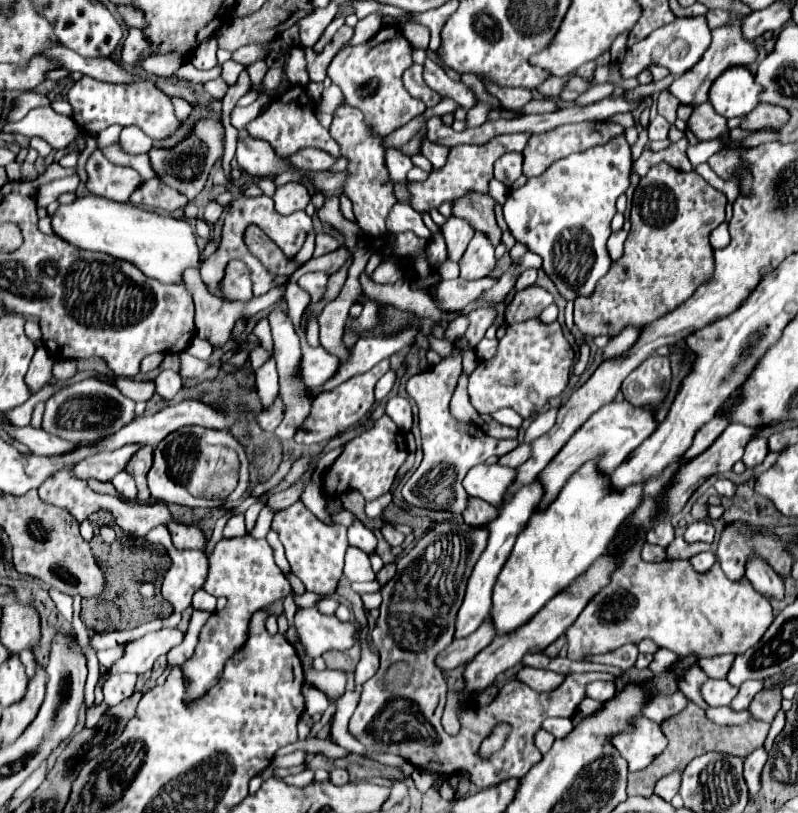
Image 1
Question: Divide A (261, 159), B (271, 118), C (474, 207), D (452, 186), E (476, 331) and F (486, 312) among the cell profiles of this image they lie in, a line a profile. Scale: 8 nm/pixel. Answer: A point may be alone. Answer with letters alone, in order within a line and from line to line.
A
B
C
D
E F

